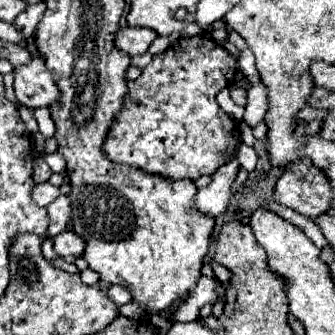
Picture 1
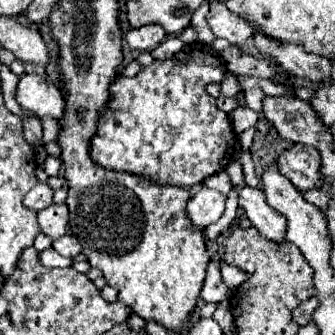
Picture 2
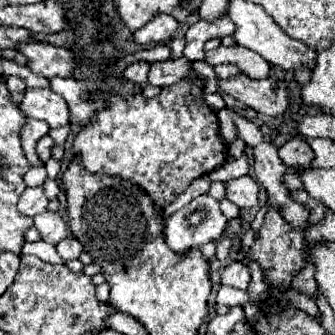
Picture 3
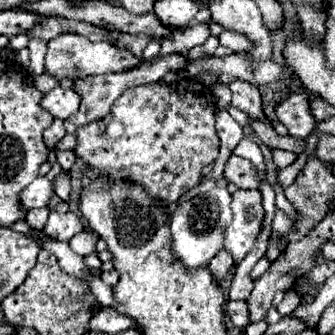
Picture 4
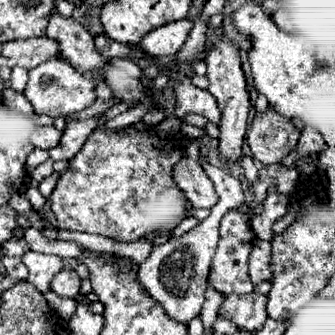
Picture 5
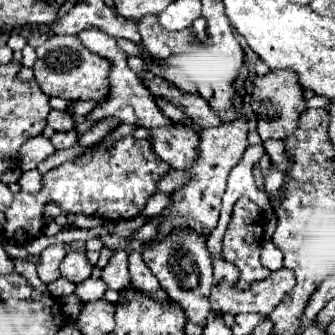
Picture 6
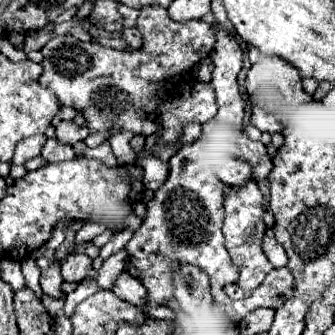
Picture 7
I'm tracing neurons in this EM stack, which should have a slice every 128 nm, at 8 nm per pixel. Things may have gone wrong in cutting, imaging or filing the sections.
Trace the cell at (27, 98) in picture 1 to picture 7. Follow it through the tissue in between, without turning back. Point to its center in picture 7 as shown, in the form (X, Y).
(68, 133)

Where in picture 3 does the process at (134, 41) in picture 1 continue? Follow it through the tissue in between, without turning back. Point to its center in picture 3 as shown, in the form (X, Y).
(162, 28)

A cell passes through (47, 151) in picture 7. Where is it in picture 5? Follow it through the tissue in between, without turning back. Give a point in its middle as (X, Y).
(73, 140)

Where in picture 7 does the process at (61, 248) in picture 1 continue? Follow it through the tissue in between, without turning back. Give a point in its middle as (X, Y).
(77, 267)

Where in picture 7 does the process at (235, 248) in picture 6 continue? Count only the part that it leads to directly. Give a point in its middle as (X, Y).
(243, 227)

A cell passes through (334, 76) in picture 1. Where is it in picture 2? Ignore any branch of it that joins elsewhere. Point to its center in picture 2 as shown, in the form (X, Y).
(292, 58)

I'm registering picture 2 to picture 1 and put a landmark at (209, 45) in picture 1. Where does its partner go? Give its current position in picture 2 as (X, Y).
(209, 45)

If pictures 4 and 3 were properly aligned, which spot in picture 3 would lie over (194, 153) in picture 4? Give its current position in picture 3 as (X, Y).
(182, 166)

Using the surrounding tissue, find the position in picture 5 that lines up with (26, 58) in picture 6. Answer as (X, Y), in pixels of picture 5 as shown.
(18, 80)

